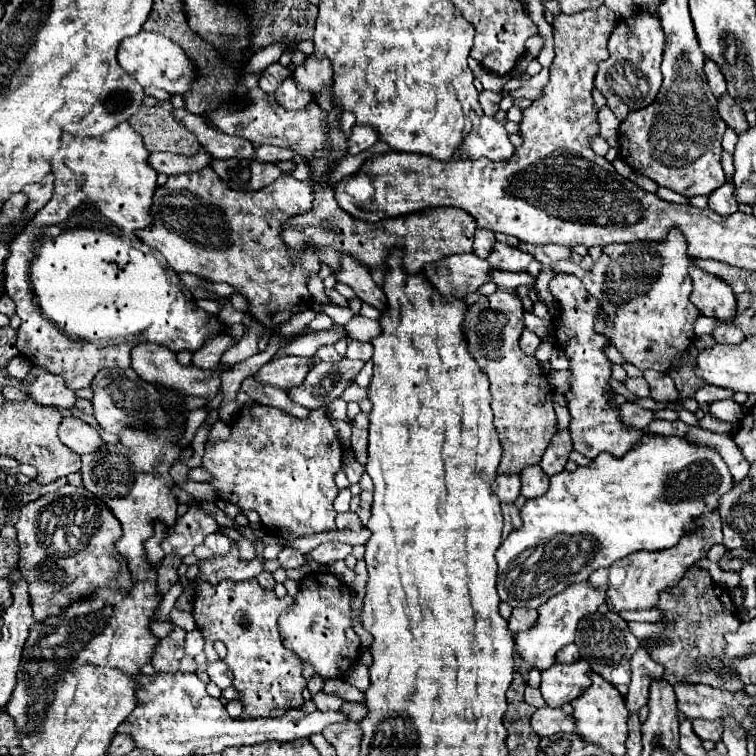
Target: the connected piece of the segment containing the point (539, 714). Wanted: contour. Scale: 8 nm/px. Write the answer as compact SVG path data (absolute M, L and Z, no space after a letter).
M538 708L530 720L534 732L538 736L554 736L558 732L574 732L576 730L576 720L574 716L564 714L560 708Z

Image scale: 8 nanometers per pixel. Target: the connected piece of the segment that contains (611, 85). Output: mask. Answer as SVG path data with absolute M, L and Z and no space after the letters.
M638 10L630 18L622 18L610 34L608 52L610 58L598 64L596 88L606 96L608 106L616 114L618 120L624 120L628 112L640 110L656 100L656 94L662 84L662 50L664 50L664 34L660 32L660 22L656 16Z

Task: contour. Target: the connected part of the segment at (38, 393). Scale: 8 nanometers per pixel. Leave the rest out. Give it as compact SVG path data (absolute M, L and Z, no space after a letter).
M38 366L30 368L28 376L24 378L24 386L28 394L32 394L34 400L42 406L72 408L76 402L76 394L64 384L64 378Z

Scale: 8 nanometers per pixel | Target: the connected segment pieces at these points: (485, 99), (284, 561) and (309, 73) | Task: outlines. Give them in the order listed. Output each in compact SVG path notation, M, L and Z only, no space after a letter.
M488 90L480 92L480 104L484 108L484 114L488 116L494 116L500 110L500 100L502 100L500 92L488 92Z
M284 548L284 550L280 552L278 560L280 560L282 568L300 568L300 566L304 566L304 564L306 564L304 554L302 554L302 552L298 552L296 548Z
M314 54L306 56L304 64L294 68L294 80L300 84L300 88L308 88L308 92L316 94L316 88L320 84L332 82L332 64L328 58L316 58Z

